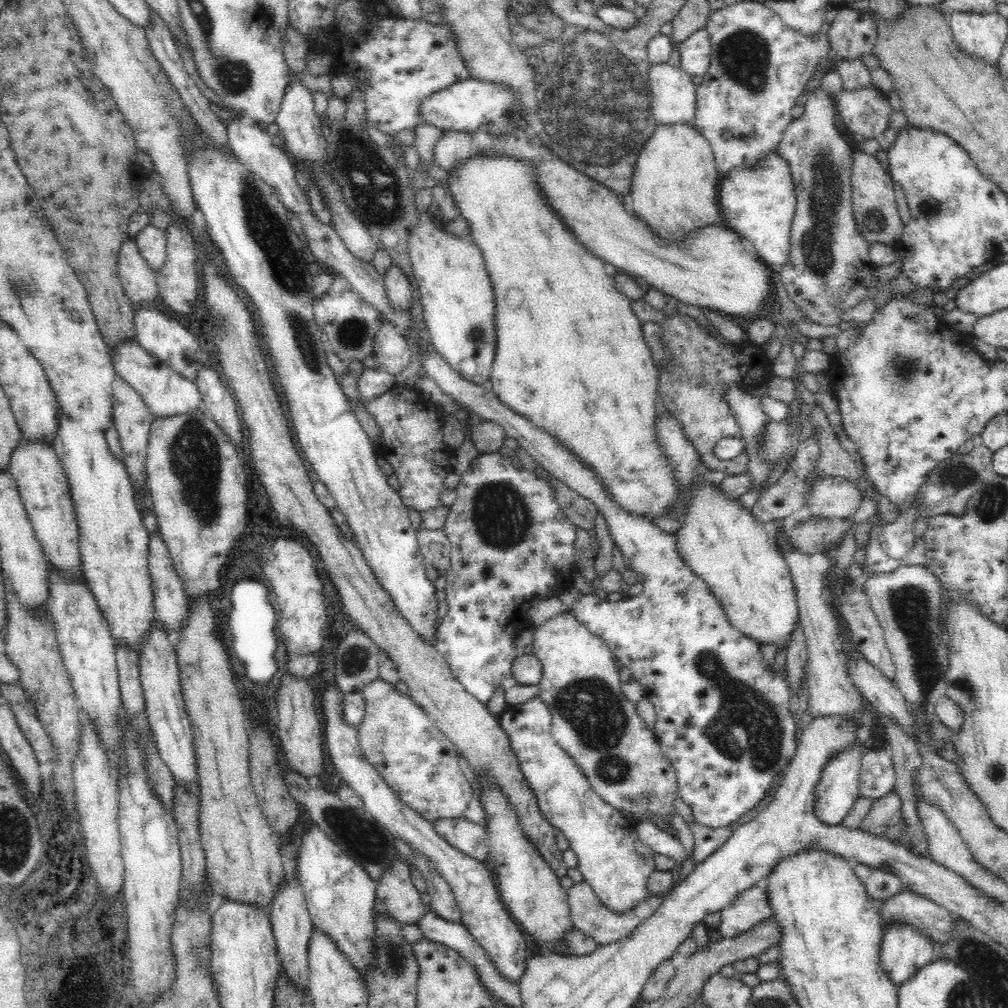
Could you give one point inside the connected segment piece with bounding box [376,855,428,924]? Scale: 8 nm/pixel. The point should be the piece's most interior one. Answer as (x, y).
(402, 899)

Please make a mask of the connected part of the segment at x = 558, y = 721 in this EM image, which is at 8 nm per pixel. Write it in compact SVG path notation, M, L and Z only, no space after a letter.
M570 610L531 627L531 653L540 659L543 670L539 682L539 697L550 708L553 738L576 761L594 792L610 806L630 813L635 822L648 821L647 814L653 813L670 825L669 814L675 811L674 799L679 796L676 772L662 755L654 730L644 725L644 721L638 716L636 705L624 696L619 669L608 645L578 622Z

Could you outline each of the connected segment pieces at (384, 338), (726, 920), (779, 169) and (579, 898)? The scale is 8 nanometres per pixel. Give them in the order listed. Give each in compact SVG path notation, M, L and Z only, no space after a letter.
M384 320L374 339L375 369L394 376L400 374L411 362L411 348L407 340L392 323Z
M758 885L751 886L736 895L736 898L727 907L719 911L721 921L716 930L724 938L736 938L736 936L748 932L761 920L772 917L768 891L765 887Z
M776 151L763 156L755 167L726 173L720 180L718 204L723 225L752 242L758 257L768 266L778 270L786 264L797 198L788 163Z
M586 881L574 883L567 892L570 916L573 926L591 936L599 945L610 944L628 936L640 923L643 923L659 906L665 894L651 895L623 913L616 913L605 907L592 887Z

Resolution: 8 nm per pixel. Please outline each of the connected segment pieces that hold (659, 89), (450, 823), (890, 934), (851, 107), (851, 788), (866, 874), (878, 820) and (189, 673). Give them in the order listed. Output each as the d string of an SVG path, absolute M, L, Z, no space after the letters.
M665 63L649 66L649 88L652 95L652 114L656 124L694 124L696 110L696 85L682 69Z
M463 816L432 819L431 823L444 840L463 854L480 861L486 859L489 848L483 838L486 830L481 825Z
M907 924L884 926L880 960L892 983L900 986L936 959L933 942Z
M870 83L854 90L843 88L834 99L838 116L855 137L875 139L889 127L888 116L893 109L876 85Z
M868 743L855 745L845 752L840 752L826 764L823 776L814 792L815 815L820 822L830 826L840 825L848 816L850 808L859 797L859 776L862 754L868 750Z
M853 863L853 869L868 896L874 900L883 901L904 890L898 876L888 871L862 863Z
M890 791L882 798L873 799L870 811L859 825L862 830L872 834L886 834L888 828L896 828L902 820L901 798Z
M188 597L188 605L190 605L188 622L184 628L180 628L180 634L172 636L180 669L182 699L194 731L196 768L200 778L197 793L198 803L200 803L197 817L199 835L205 853L212 894L217 896L217 899L235 900L240 904L257 906L269 912L272 900L276 898L276 892L280 890L280 884L284 882L286 873L277 846L278 838L261 811L249 776L249 732L244 726L242 695L234 683L228 654L218 638L214 611L207 597Z

